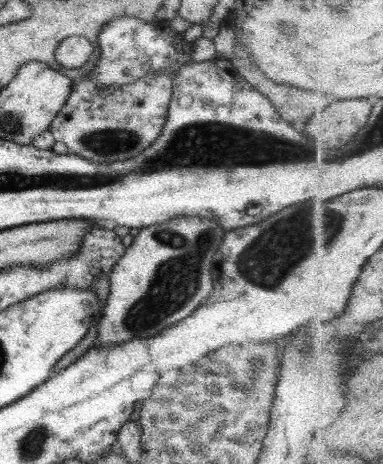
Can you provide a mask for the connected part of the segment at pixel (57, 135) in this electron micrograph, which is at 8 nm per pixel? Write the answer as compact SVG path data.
M168 68L114 89L88 78L74 79L65 104L47 130L54 142L66 145L68 153L92 163L106 165L136 157L160 135L171 98L171 85Z

